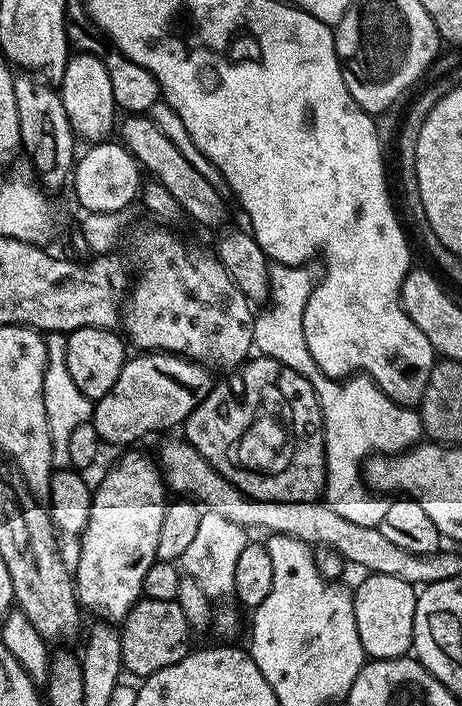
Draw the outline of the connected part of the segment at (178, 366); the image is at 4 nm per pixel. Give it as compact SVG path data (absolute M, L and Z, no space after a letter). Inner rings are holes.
M145 351L136 355L140 356L125 359L118 382L106 390L102 399L95 401L90 423L105 445L132 444L151 432L179 429L213 388L213 373L194 360L172 356L169 352Z

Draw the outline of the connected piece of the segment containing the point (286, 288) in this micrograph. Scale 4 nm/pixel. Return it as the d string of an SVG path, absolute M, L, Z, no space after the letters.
M278 264L269 267L270 274L270 299L267 301L265 312L257 311L252 321L252 342L255 351L261 356L268 356L272 360L282 362L282 366L290 366L316 392L320 403L320 413L324 416L324 491L323 499L328 508L334 510L341 518L355 522L357 526L370 526L379 528L382 518L386 518L389 501L383 495L377 494L369 488L363 475L362 465L370 454L399 454L421 443L424 436L424 427L420 421L419 411L412 406L401 406L391 400L369 376L353 374L347 378L336 379L327 376L314 362L310 350L306 346L304 337L304 311L306 302L310 298L314 287L311 267L303 264Z

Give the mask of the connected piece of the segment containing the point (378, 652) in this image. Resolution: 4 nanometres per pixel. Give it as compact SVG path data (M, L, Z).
M368 574L360 585L355 585L352 601L354 602L354 622L358 622L358 638L362 638L365 653L373 660L389 660L409 655L414 634L414 610L416 609L417 589L402 578L390 578L390 574Z

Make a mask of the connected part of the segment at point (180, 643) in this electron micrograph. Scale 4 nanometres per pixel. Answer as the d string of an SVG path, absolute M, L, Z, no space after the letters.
M137 600L136 605L129 610L128 617L119 625L118 631L122 646L123 671L133 672L137 678L149 676L158 670L166 670L166 666L174 666L174 662L182 662L182 658L186 658L190 651L190 629L186 614L182 614L182 606L178 606L176 600Z

